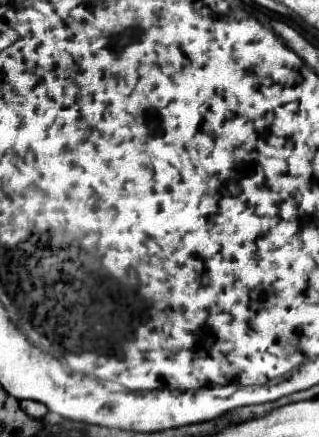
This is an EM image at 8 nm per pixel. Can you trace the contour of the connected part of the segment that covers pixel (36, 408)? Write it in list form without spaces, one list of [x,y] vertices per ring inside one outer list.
[[[21,400],[21,408],[23,408],[31,418],[39,418],[39,420],[47,414],[45,404],[41,404],[41,402],[33,402],[33,400]]]

